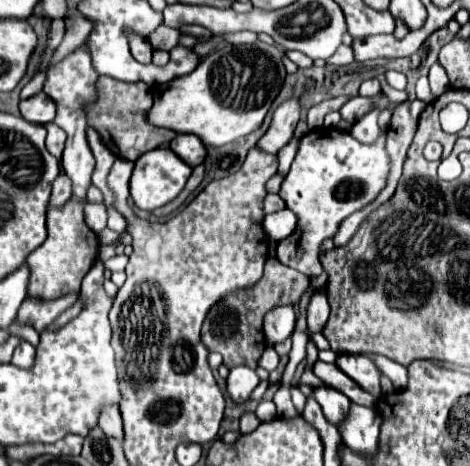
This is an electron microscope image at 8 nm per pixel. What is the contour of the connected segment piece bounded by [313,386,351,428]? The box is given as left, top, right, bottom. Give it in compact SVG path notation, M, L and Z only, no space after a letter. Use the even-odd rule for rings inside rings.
M321 386L321 388L317 388L313 394L315 394L319 406L323 408L325 418L327 418L335 428L339 428L339 426L345 422L347 414L349 414L351 400L347 400L341 392L337 392L335 388L329 388L329 386Z

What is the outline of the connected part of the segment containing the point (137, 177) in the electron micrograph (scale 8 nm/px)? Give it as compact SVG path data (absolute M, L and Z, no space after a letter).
M169 148L149 150L147 154L143 154L135 162L133 176L131 176L131 182L129 182L131 198L133 198L135 206L139 206L141 210L161 208L167 202L171 202L183 190L183 186L185 186L189 176L191 176L191 166L185 164L173 150L169 150Z

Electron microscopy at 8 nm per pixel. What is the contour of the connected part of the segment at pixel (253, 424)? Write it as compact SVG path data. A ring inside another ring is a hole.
M245 412L243 416L240 417L240 433L248 434L251 433L251 430L255 430L261 422L259 422L259 418L255 418L255 414L253 412Z

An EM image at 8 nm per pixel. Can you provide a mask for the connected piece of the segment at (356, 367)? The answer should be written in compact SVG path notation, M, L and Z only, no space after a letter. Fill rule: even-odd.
M339 354L335 364L349 376L353 378L361 388L365 388L367 392L379 396L379 380L381 380L381 370L377 368L377 364L369 358L369 356L347 356L347 354Z

